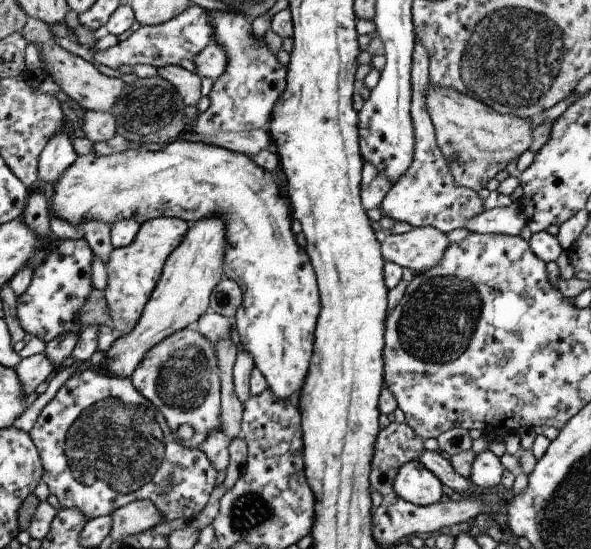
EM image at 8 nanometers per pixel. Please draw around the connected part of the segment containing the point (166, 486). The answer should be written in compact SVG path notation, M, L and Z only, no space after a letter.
M91 367L84 369L84 371L81 369L80 371L75 370L69 375L69 378L57 389L53 398L40 409L35 423L28 431L28 435L39 455L39 461L41 462L40 480L47 485L49 495L53 495L57 499L61 508L71 509L71 507L77 507L83 513L85 521L96 517L105 517L105 515L112 514L117 508L132 501L151 501L155 505L155 509L161 513L162 521L182 518L185 523L189 524L205 507L217 476L217 471L211 467L211 463L209 463L209 459L205 457L203 451L187 449L187 447L183 447L179 443L179 440L169 431L169 427L167 427L161 413L133 387L130 378L107 377L103 373L99 374L97 369L92 370Z

